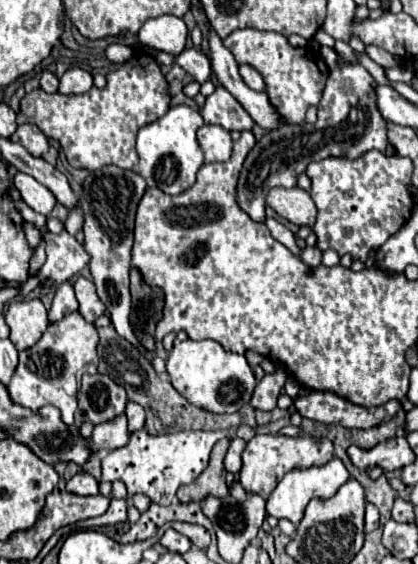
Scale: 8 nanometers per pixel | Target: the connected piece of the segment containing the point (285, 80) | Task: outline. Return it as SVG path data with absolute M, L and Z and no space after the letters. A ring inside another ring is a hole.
M253 28L235 30L223 42L237 58L237 64L249 64L263 76L270 102L276 107L286 124L300 125L305 120L307 108L311 104L319 104L329 76L329 68L321 58L321 54L315 52L313 48L309 46L293 48L283 34L259 32ZM283 56L289 56L289 58L283 58Z

